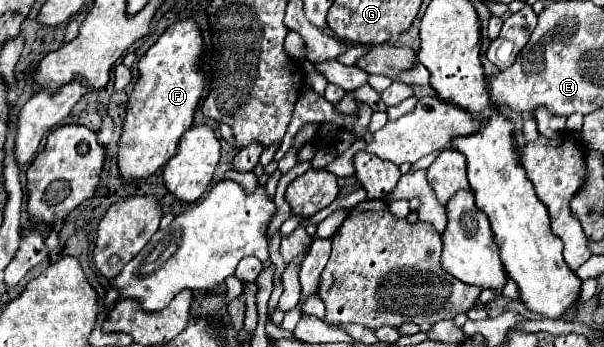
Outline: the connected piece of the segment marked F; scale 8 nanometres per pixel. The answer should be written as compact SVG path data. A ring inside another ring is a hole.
M186 18L186 20L172 24L138 62L140 78L134 84L134 90L132 90L132 96L128 102L128 114L124 120L124 132L122 132L120 144L118 144L120 146L118 168L120 168L120 174L124 176L124 180L148 178L150 174L154 174L160 166L164 166L176 154L178 140L192 126L194 112L196 112L196 108L202 100L202 94L204 94L206 78L204 78L204 72L200 68L202 50L204 50L202 30L194 18Z

